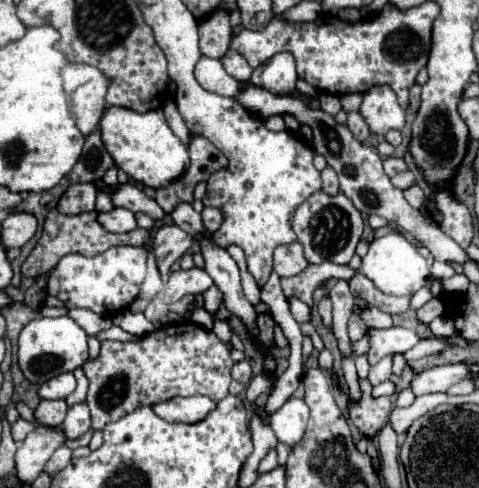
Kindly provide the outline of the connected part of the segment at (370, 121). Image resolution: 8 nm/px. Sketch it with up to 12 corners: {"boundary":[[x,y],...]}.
{"boundary":[[388,86],[364,92],[358,112],[374,134],[402,130],[406,114]]}

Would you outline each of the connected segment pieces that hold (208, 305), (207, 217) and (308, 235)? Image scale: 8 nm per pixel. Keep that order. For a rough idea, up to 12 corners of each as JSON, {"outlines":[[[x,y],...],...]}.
{"outlines":[[[216,286],[204,292],[204,308],[210,314],[218,310],[222,296]],[[216,208],[202,210],[202,224],[208,236],[222,224],[222,212]],[[342,192],[312,194],[292,228],[310,264],[348,264],[360,212]]]}

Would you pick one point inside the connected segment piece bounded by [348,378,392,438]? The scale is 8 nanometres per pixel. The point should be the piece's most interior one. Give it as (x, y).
(368, 414)

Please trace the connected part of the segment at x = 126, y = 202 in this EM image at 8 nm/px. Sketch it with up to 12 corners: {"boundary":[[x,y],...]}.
{"boundary":[[132,184],[112,192],[114,206],[162,220],[166,212]]}

